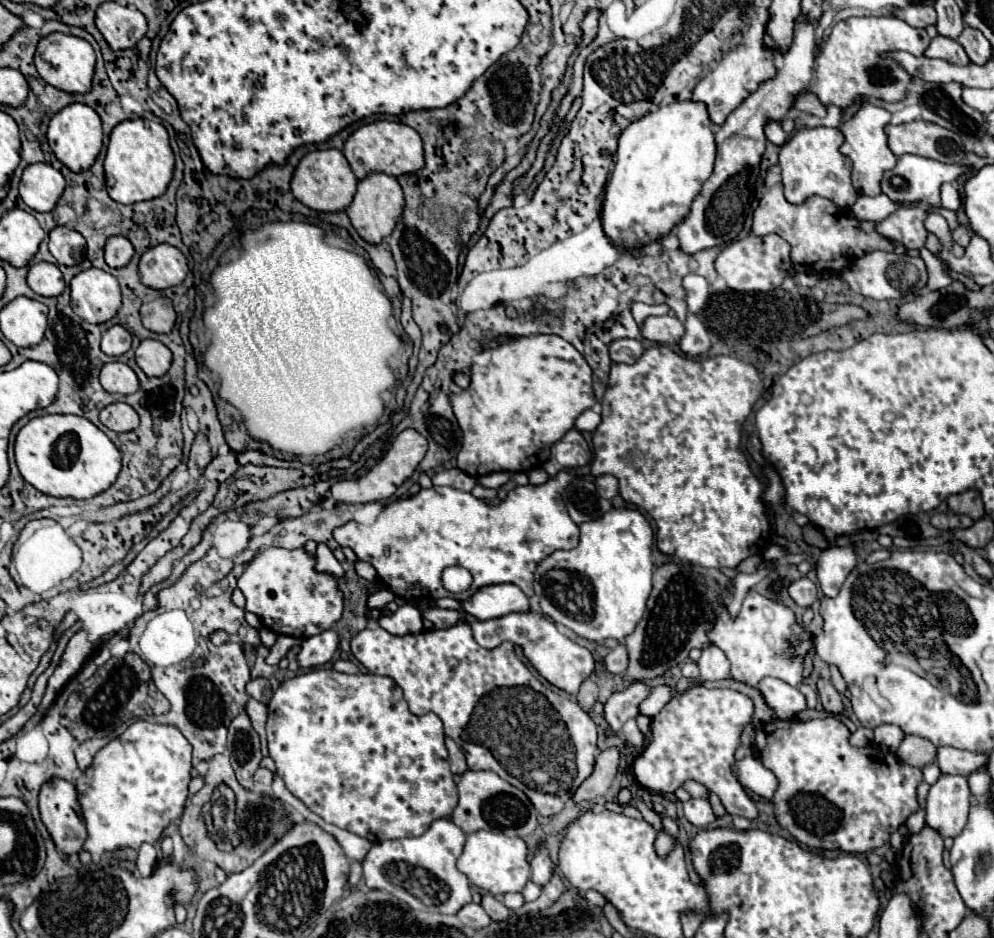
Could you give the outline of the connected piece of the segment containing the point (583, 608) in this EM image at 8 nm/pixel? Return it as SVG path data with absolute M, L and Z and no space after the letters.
M611 509L609 513L605 513L605 517L601 517L599 521L589 521L585 525L579 525L579 545L575 549L569 551L555 551L551 553L545 561L541 561L541 565L535 571L535 593L541 599L541 611L543 615L551 617L555 623L561 623L565 627L569 627L571 631L575 631L577 635L589 639L589 641L603 641L603 639L623 639L627 635L631 635L637 627L637 623L641 621L643 613L645 613L645 601L651 593L651 573L653 573L653 561L651 561L651 545L653 545L653 531L651 525L647 523L647 519L637 511L637 509Z

